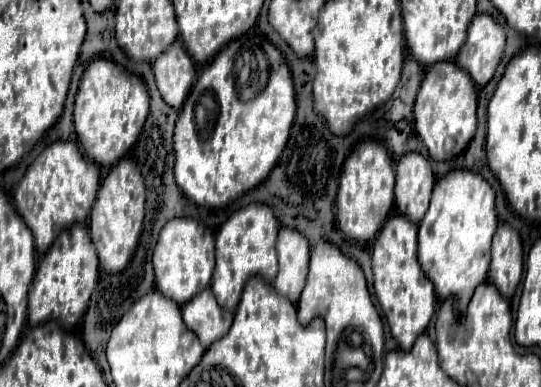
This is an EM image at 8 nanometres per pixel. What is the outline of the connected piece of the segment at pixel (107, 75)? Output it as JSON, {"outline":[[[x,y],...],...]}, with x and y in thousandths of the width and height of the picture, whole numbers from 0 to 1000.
{"outline":[[[176,147],[165,163],[165,173],[150,199],[135,282],[139,344],[161,406],[168,406],[179,426],[190,432],[213,426],[224,406],[235,401],[235,390],[257,359],[272,292],[275,292],[275,245],[257,199],[227,183],[209,158],[190,147]]]}

